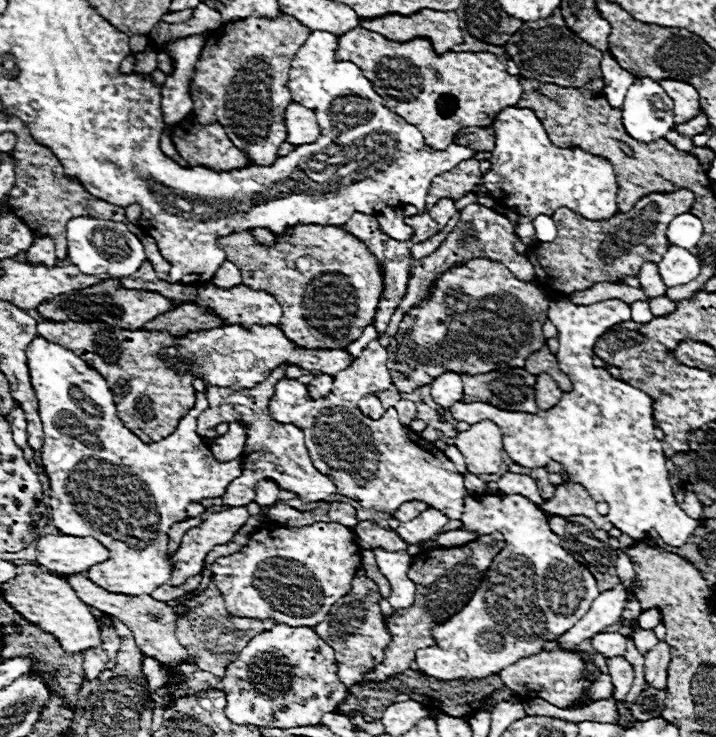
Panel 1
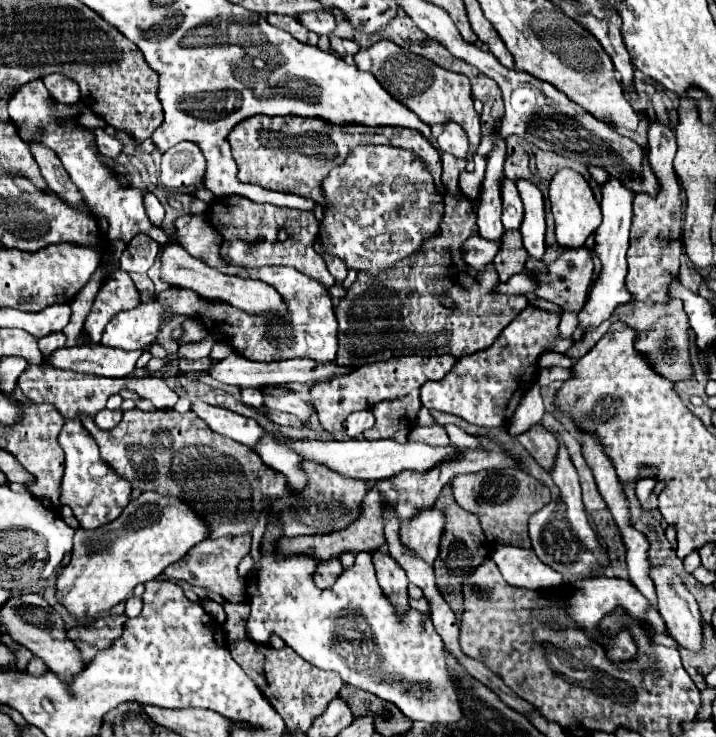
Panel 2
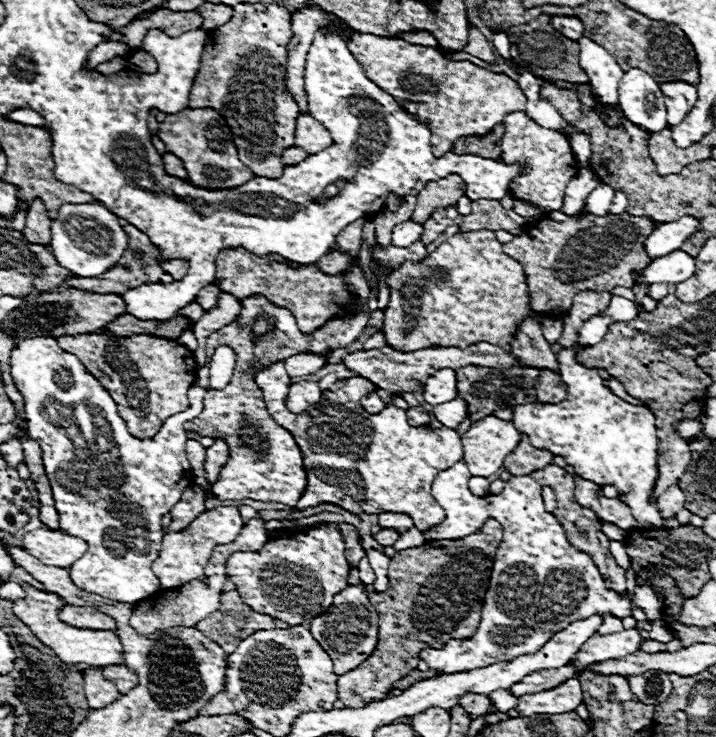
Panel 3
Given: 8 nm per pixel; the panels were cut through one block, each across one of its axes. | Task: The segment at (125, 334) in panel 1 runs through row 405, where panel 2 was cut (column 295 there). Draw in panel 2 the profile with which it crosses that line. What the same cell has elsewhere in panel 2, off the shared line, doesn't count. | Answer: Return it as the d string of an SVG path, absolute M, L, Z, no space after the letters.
M252 116L236 124L228 140L232 144L232 156L238 164L238 180L260 184L264 188L286 194L298 194L308 200L322 202L320 180L332 170L332 166L342 164L356 144L388 144L414 150L420 158L426 160L428 170L432 172L436 184L440 184L440 192L444 194L444 186L440 182L440 152L430 144L430 140L422 132L416 132L412 128L368 128L362 124L332 124L328 120L302 116Z

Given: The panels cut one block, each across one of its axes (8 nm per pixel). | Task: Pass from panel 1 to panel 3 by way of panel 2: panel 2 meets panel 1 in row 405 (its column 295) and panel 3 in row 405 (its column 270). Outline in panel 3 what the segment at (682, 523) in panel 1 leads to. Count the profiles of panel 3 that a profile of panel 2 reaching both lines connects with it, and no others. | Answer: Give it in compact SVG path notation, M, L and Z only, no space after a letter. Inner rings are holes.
M612 296L608 310L584 322L578 330L578 342L570 348L558 346L560 376L568 388L566 400L552 404L550 408L536 408L536 404L524 404L512 408L512 422L520 434L526 434L532 446L548 450L554 456L562 456L576 474L592 480L598 486L612 484L618 490L618 500L622 500L638 522L638 528L650 530L674 530L682 524L676 516L664 520L658 502L650 502L650 494L658 480L658 436L654 414L642 414L642 408L628 404L626 400L612 394L608 386L602 384L596 368L586 368L576 360L576 354L584 346L594 346L602 340L608 326L614 322L632 320L636 316L636 304L632 300ZM456 398L452 402L434 406L434 416L438 422L442 422L446 428L456 428L466 416L468 416L468 404L462 398Z

